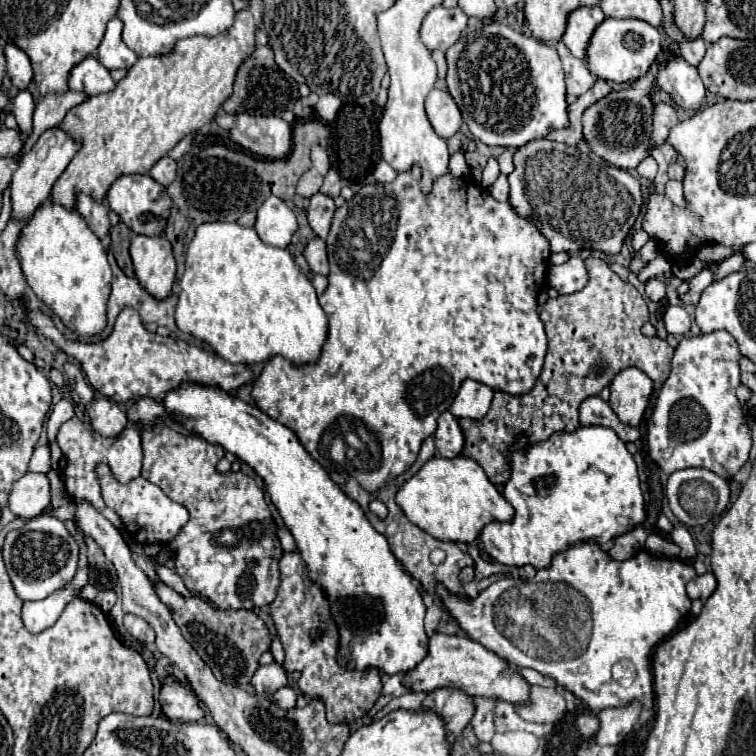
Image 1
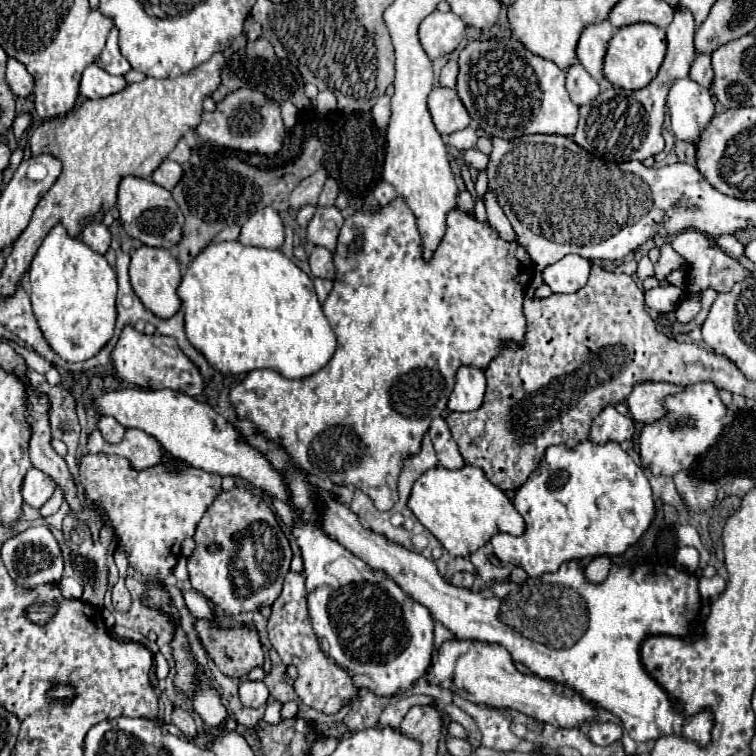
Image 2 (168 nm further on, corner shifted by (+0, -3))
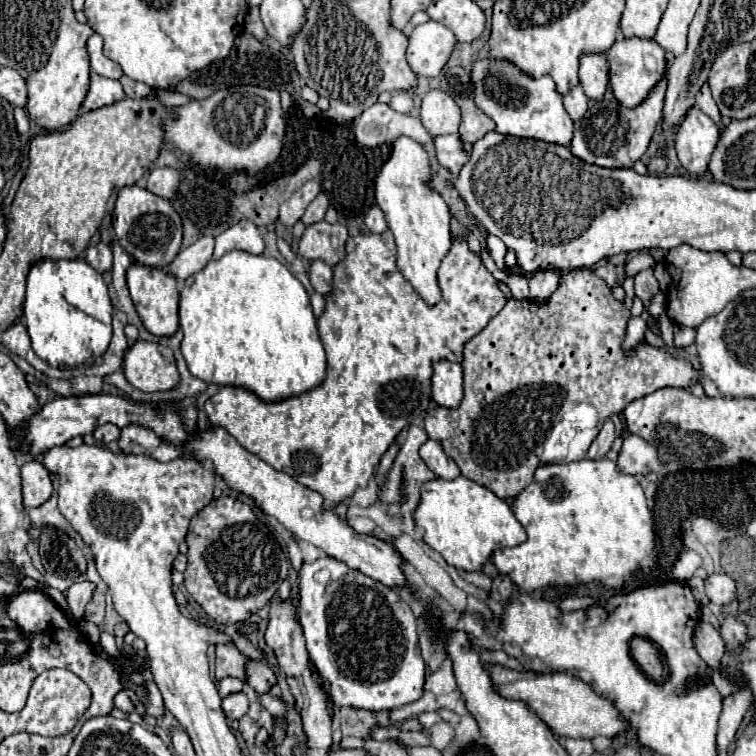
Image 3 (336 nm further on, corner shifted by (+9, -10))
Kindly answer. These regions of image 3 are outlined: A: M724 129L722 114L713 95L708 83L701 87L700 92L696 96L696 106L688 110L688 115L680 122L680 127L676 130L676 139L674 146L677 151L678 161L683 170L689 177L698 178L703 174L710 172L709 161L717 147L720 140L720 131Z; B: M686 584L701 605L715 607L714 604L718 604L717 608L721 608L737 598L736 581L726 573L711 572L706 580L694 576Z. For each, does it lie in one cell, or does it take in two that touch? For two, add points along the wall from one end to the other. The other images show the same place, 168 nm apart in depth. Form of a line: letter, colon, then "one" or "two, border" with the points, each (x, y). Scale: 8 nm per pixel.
A: two, border (696, 106), (709, 118), (720, 130)
B: two, border (704, 580), (703, 591), (711, 605)

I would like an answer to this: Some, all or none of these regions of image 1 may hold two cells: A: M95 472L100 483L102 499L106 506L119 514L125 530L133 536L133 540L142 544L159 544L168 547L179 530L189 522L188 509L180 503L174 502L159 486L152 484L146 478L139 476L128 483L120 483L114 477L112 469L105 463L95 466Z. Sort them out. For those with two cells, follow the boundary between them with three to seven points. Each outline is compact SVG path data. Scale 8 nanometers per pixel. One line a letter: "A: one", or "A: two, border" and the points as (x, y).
A: one

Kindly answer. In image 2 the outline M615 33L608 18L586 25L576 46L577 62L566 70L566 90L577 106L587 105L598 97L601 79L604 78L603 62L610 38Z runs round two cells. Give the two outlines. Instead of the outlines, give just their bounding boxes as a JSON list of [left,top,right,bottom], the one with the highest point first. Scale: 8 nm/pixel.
[[575,18,615,82],[566,62,600,106]]

